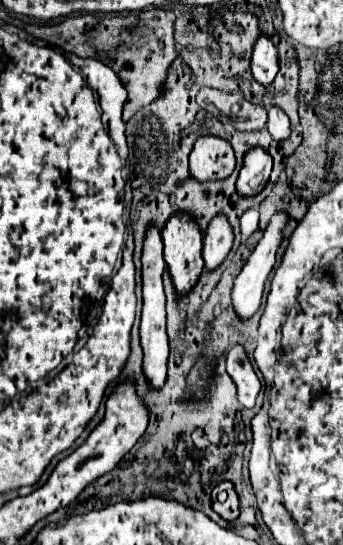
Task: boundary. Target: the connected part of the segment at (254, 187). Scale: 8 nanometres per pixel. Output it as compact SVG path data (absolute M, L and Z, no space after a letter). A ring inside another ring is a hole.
M260 146L250 148L244 156L244 166L236 182L240 184L240 192L244 192L244 196L258 194L268 182L270 170L272 170L272 156Z

